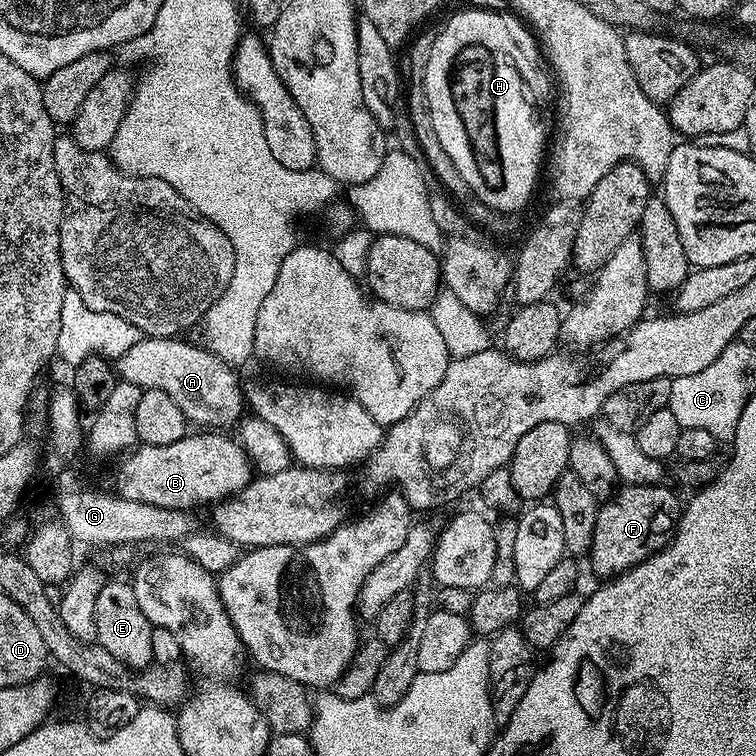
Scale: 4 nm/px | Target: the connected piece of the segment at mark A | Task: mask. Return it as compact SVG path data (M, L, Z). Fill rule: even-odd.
M137 338L134 346L130 346L130 350L123 352L115 361L114 368L123 383L133 384L141 390L157 388L162 390L162 394L170 394L178 410L182 410L185 421L192 423L193 420L200 424L196 426L235 425L246 408L246 392L242 384L240 388L237 369L210 354L199 343L187 344L184 338Z

